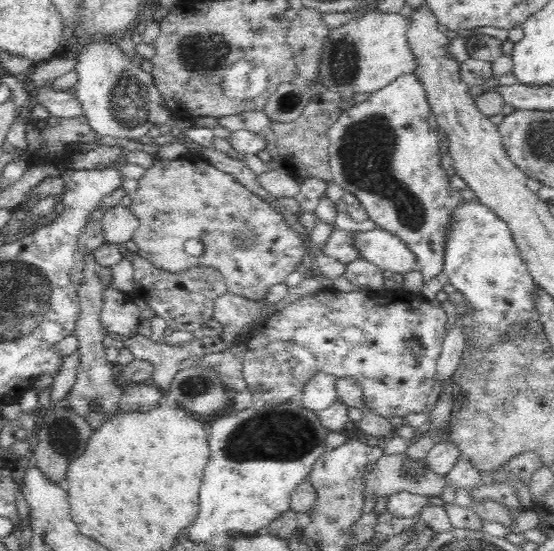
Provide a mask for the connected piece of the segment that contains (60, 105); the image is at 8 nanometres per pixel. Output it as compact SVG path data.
M50 86L40 87L36 100L48 110L51 116L74 118L83 115L81 102L68 90L56 91L50 89Z

